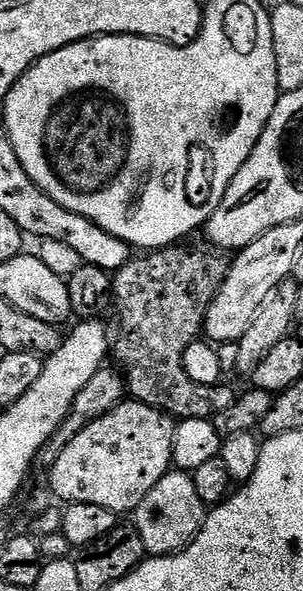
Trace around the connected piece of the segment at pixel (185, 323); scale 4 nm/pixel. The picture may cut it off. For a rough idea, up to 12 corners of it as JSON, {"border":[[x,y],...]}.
{"border":[[160,248],[113,276],[113,356],[130,395],[214,421],[237,392],[185,374],[231,269]]}

